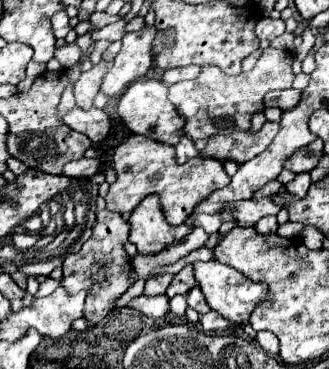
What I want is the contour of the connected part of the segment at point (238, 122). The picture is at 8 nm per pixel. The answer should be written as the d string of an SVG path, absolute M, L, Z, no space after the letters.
M265 48L259 56L257 64L249 72L241 72L239 76L227 76L215 66L201 68L199 78L179 82L169 86L169 100L177 106L179 114L185 118L185 132L195 142L201 138L211 138L225 132L249 130L251 116L255 112L263 112L263 98L271 90L285 90L291 88L293 72L291 72L293 54L287 50Z

